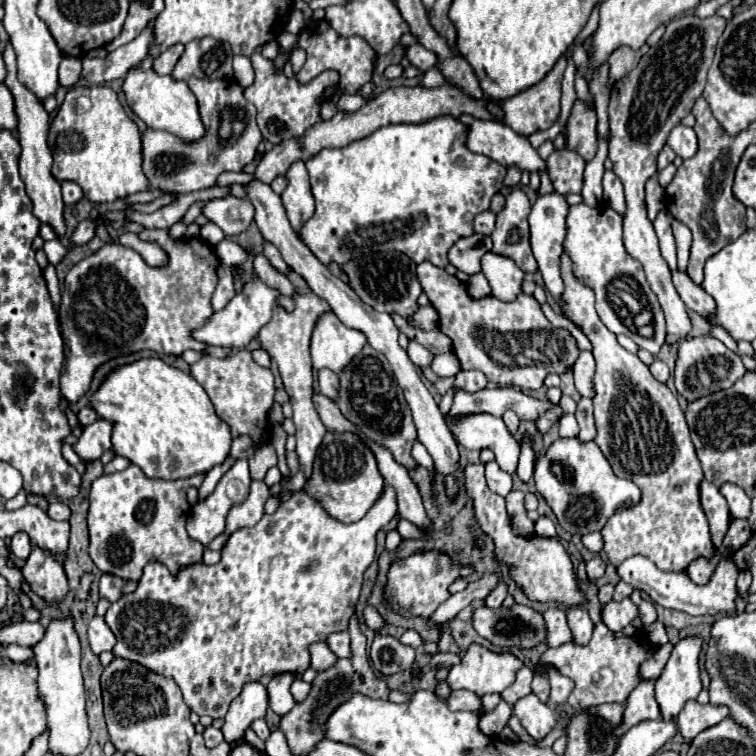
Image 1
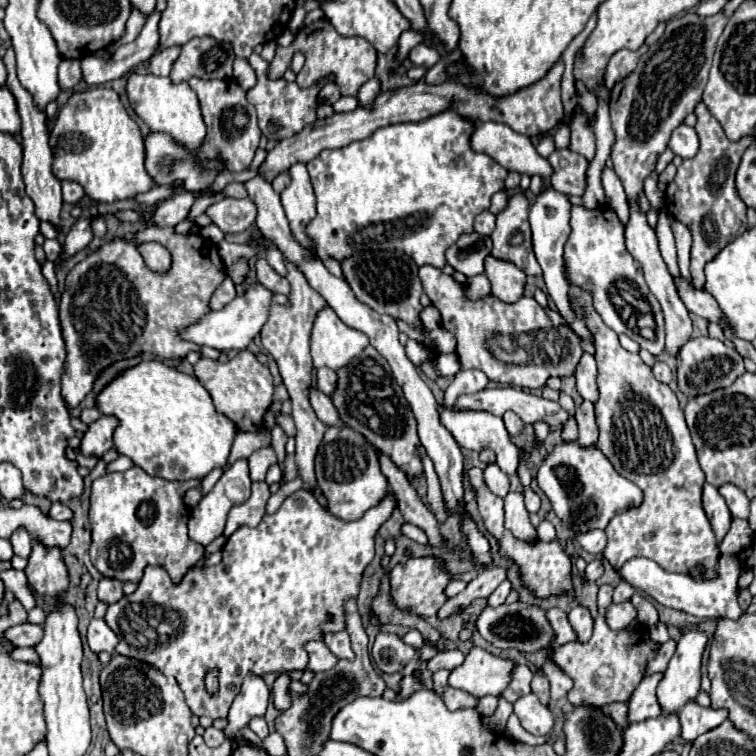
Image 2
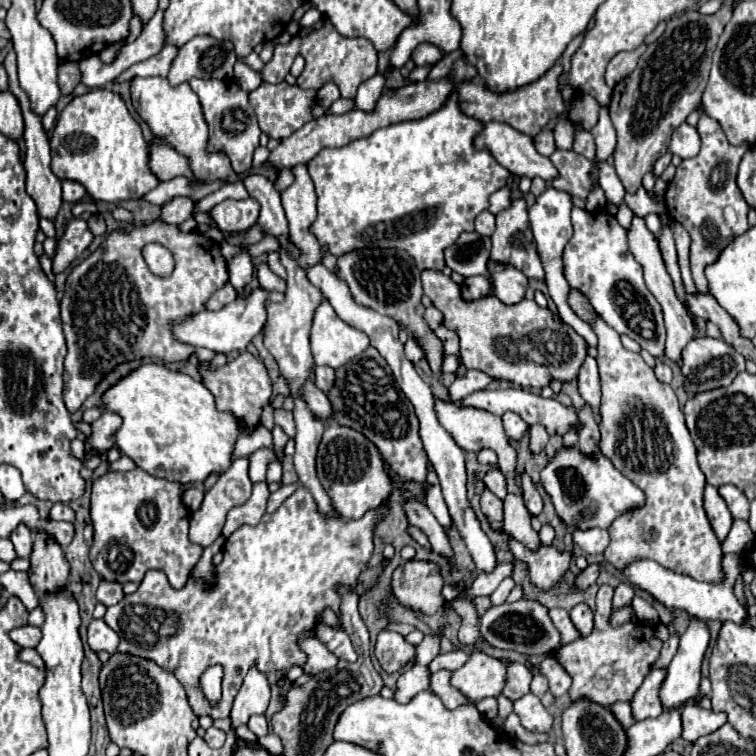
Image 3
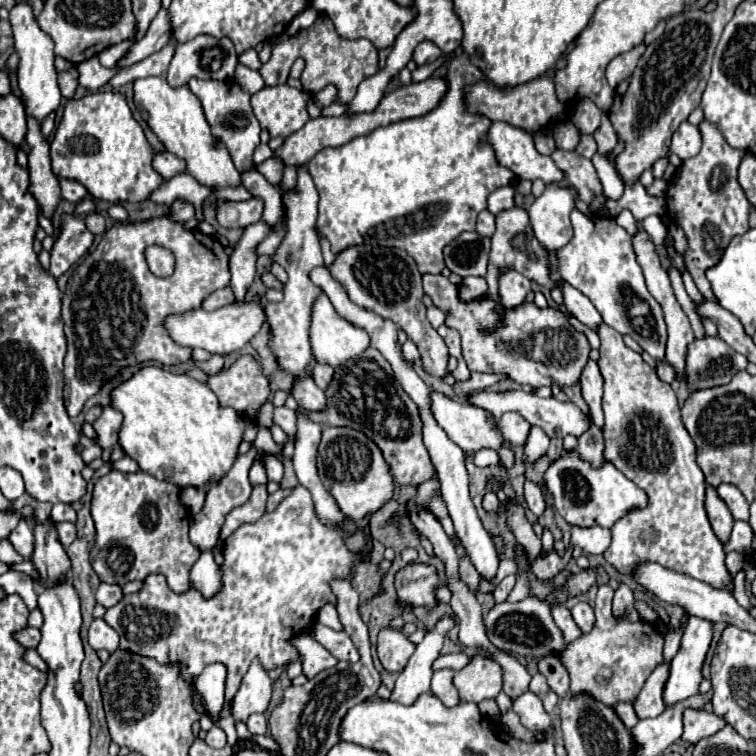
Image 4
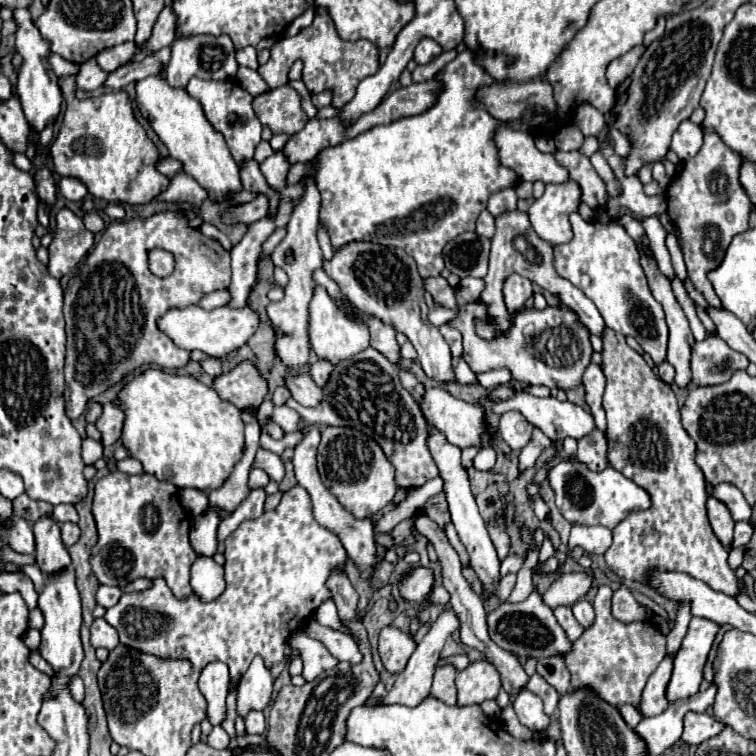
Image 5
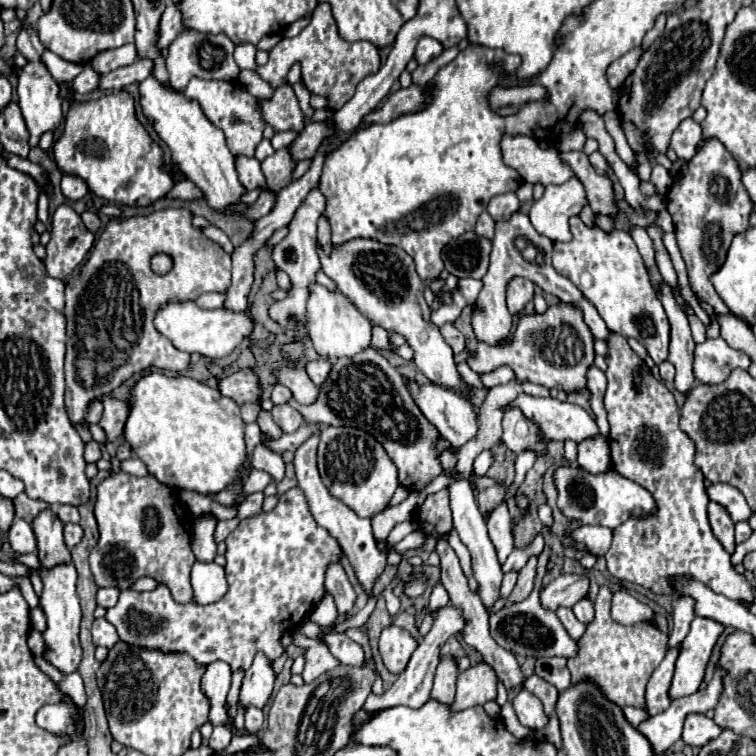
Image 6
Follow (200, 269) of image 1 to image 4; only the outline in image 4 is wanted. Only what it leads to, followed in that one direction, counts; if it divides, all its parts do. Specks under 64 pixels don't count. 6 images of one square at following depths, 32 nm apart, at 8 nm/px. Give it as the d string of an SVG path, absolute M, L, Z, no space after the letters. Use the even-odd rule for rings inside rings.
M158 216L144 222L116 222L110 230L104 232L96 250L92 250L84 262L74 270L68 280L64 298L62 298L62 318L64 318L64 332L68 340L68 354L64 360L64 400L68 416L74 418L82 412L86 400L100 392L100 388L120 374L122 368L134 366L140 362L156 360L162 366L178 366L190 360L192 350L180 348L162 326L164 316L180 314L188 308L200 308L202 300L230 284L230 268L228 268L228 254L224 252L222 244L210 236L204 236L200 230L186 230L182 222L174 222L170 216ZM148 246L162 246L170 250L176 258L176 270L168 278L158 278L148 270L144 250Z

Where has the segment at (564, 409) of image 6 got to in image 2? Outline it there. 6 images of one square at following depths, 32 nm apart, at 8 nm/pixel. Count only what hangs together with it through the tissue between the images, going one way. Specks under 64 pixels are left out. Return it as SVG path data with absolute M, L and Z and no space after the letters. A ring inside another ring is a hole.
M486 388L474 394L460 396L454 408L472 408L472 410L484 410L494 416L502 416L506 410L516 412L526 424L534 424L538 420L546 422L552 430L562 430L564 424L572 418L570 412L566 412L558 402L534 396L530 392L524 392L520 388Z

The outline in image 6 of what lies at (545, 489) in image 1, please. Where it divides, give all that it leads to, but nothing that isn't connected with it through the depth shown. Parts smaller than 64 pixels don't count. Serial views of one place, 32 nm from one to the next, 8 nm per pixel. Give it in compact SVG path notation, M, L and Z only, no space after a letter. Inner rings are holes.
M560 466L554 474L554 480L558 488L558 508L570 520L582 520L584 524L592 524L592 526L596 524L614 530L634 514L636 518L656 514L654 496L640 484L620 476L614 470L608 470L600 476L592 476L580 470L578 466Z

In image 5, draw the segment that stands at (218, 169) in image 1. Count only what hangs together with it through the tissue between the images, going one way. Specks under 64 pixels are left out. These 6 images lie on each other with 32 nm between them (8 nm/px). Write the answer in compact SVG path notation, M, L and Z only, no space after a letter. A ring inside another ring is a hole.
M192 78L186 86L186 92L204 108L204 114L208 118L208 122L224 134L226 144L234 156L234 160L240 164L240 160L244 158L252 158L254 156L254 148L260 142L260 134L262 134L262 124L252 108L252 100L254 96L248 94L238 82L218 82L218 80L200 80L200 78ZM162 158L162 160L158 162L158 168L160 168L160 172L164 172L166 176L172 178L176 172L182 170L182 164L180 164L178 160L174 160L174 158Z

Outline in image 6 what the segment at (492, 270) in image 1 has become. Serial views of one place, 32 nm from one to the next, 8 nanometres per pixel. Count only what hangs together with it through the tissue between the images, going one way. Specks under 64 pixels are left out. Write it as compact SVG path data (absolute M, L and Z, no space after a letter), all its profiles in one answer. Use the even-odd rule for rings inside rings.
M514 278L508 284L508 310L510 314L518 316L524 312L526 304L534 298L534 284L526 278Z

